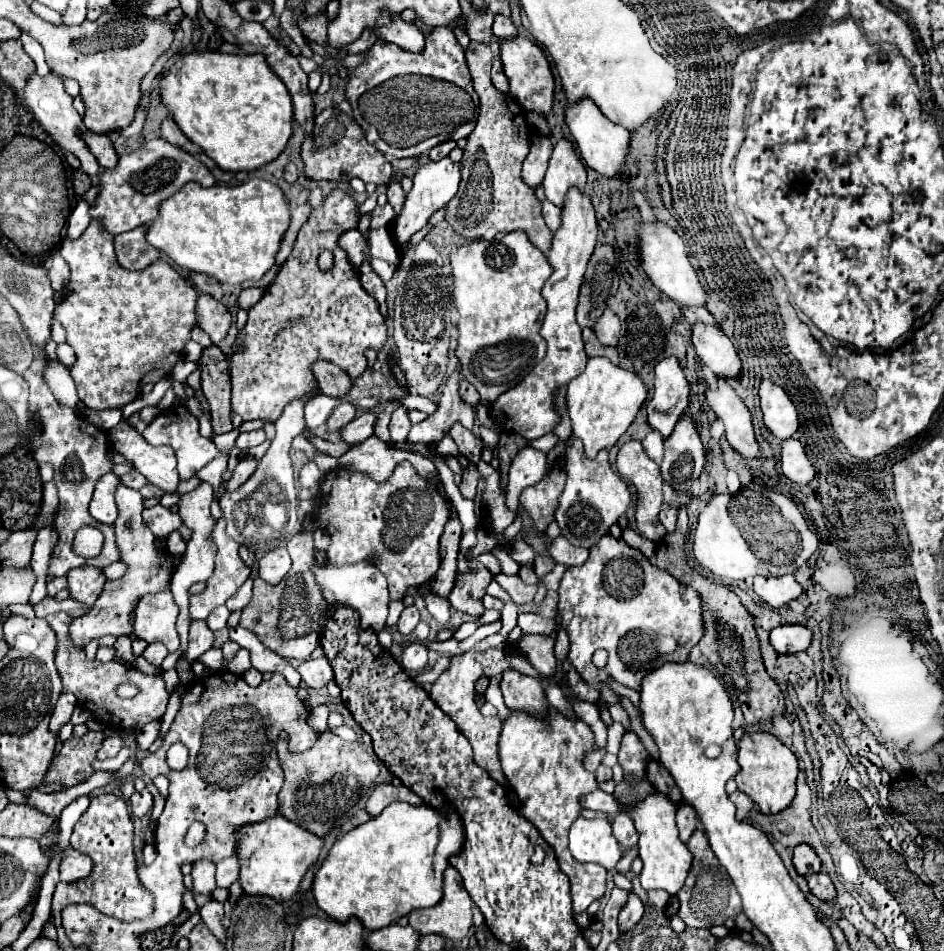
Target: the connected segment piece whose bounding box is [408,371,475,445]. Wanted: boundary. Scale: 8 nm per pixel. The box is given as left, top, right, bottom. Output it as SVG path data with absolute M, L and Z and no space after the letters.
M454 371L448 377L438 401L438 409L422 423L412 425L408 443L438 443L442 439L442 433L448 431L454 421L460 421L467 429L474 427L475 411L472 407L466 407L466 403L462 403L458 395L460 381L460 371Z

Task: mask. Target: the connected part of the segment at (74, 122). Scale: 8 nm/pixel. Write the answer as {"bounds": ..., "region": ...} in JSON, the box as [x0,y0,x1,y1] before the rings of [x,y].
{"bounds":[22,71,100,177],"region":[[[50,71],[46,77],[42,77],[42,75],[38,75],[38,73],[32,73],[32,75],[28,75],[28,79],[26,79],[26,87],[24,87],[24,91],[22,91],[22,97],[24,97],[26,105],[34,111],[36,119],[38,119],[38,121],[44,125],[44,129],[54,137],[54,141],[60,143],[66,151],[74,153],[74,155],[80,159],[82,171],[88,173],[90,177],[98,177],[98,175],[100,175],[100,165],[98,165],[96,157],[90,153],[90,149],[88,149],[88,145],[86,145],[82,133],[78,131],[78,129],[84,127],[84,121],[82,121],[82,117],[78,115],[78,111],[74,109],[72,97],[64,91],[64,79],[62,79],[60,75],[56,75],[56,73],[52,73],[52,71]]]}

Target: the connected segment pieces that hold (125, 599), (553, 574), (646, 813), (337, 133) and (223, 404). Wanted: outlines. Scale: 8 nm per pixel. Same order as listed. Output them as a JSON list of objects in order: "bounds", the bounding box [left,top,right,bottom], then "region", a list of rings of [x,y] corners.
[{"bounds":[70,481,174,647],"region":[[[122,481],[116,487],[116,505],[118,505],[118,519],[114,523],[116,527],[116,545],[120,549],[122,561],[128,565],[128,571],[122,579],[108,581],[104,585],[102,595],[94,603],[92,611],[86,613],[84,617],[72,619],[70,623],[70,637],[76,647],[86,647],[92,639],[98,639],[102,635],[130,635],[132,625],[130,625],[130,611],[132,603],[138,601],[146,593],[160,591],[166,585],[166,579],[170,577],[174,569],[174,557],[166,555],[166,551],[158,549],[154,545],[152,531],[146,527],[142,521],[142,495],[136,489],[126,487]]]},{"bounds":[542,563,568,591],"region":[[[556,563],[556,567],[554,567],[546,577],[542,577],[542,581],[546,583],[546,587],[556,591],[556,589],[558,589],[558,583],[560,583],[560,579],[562,579],[562,575],[566,573],[566,569],[568,569],[568,567],[566,567],[564,563]]]},{"bounds":[582,789,692,895],"region":[[[598,789],[598,791],[592,791],[590,795],[582,797],[582,807],[594,809],[600,813],[608,813],[608,815],[618,815],[618,813],[630,815],[636,825],[636,831],[640,835],[638,847],[640,847],[640,859],[644,861],[644,869],[640,873],[642,887],[646,891],[648,889],[664,889],[670,895],[678,893],[678,889],[682,887],[682,883],[686,879],[686,871],[690,869],[692,855],[678,837],[678,829],[676,829],[676,821],[674,821],[676,805],[674,805],[674,801],[670,803],[668,795],[654,791],[654,793],[646,795],[644,799],[636,799],[634,803],[622,805],[614,795],[608,795],[602,789]]]},{"bounds":[302,107,404,213],"region":[[[328,107],[316,117],[316,127],[312,131],[310,147],[308,137],[302,143],[302,161],[306,167],[306,177],[310,179],[328,179],[328,181],[350,181],[352,177],[360,177],[364,183],[376,183],[386,185],[388,203],[398,213],[404,203],[404,191],[400,183],[392,177],[392,165],[386,161],[386,157],[370,143],[366,143],[362,127],[342,113],[338,107]]]},{"bounds":[198,345,234,433],"region":[[[216,345],[202,349],[198,369],[202,375],[202,393],[210,403],[214,433],[232,431],[234,427],[230,423],[230,375],[224,353]]]}]

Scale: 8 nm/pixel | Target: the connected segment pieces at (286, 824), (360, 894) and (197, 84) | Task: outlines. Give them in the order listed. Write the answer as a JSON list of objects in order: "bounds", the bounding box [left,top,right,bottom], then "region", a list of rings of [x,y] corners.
[{"bounds":[240,817,322,901],"region":[[[270,817],[262,823],[252,823],[240,831],[240,881],[246,895],[266,895],[276,901],[290,901],[298,895],[300,881],[312,865],[318,863],[322,839],[314,833],[290,823],[288,819]]]},{"bounds":[314,801,464,931],"region":[[[400,801],[390,803],[378,817],[372,817],[364,825],[358,825],[334,843],[314,877],[314,899],[328,917],[340,923],[344,923],[348,917],[358,917],[368,931],[382,929],[408,915],[412,909],[432,907],[442,899],[442,875],[448,867],[448,859],[460,853],[462,843],[464,827],[454,805],[436,809]]]},{"bounds":[160,53,292,171],"region":[[[188,53],[168,71],[160,87],[162,103],[182,133],[222,171],[254,171],[274,161],[292,137],[292,99],[264,55]]]}]

